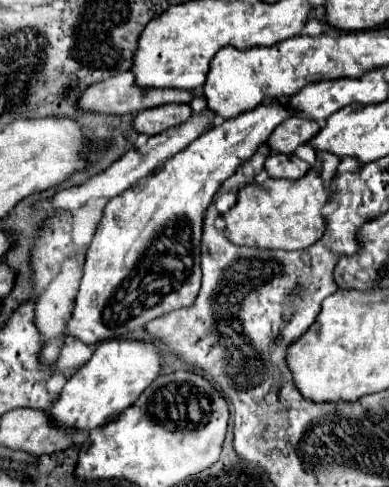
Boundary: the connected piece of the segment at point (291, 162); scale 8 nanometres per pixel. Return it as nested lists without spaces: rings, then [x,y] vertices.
[[[270,155],[266,159],[266,171],[270,177],[278,179],[300,179],[308,173],[308,163],[296,155]]]

